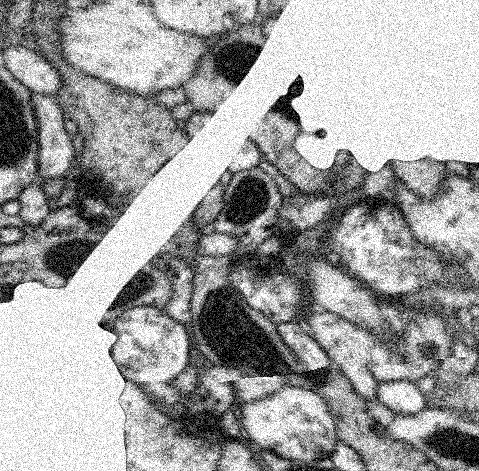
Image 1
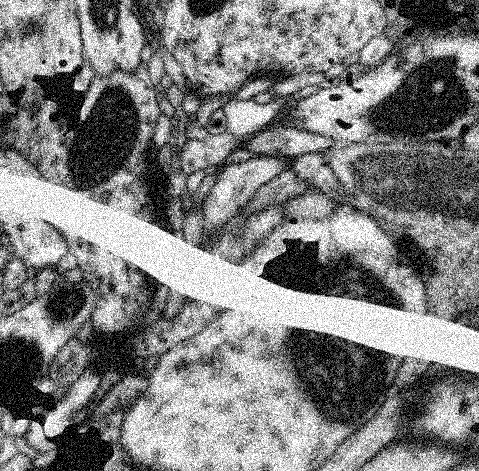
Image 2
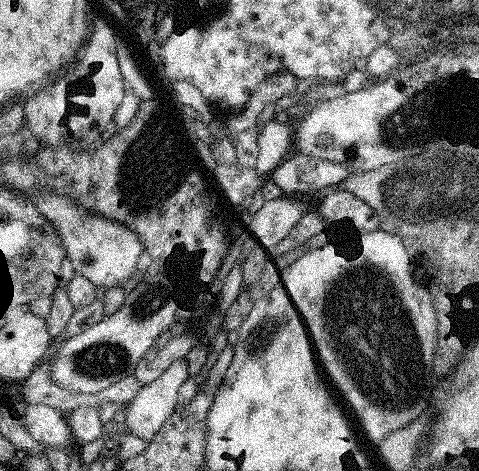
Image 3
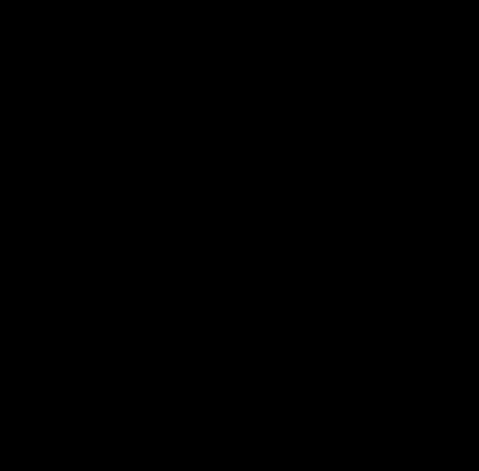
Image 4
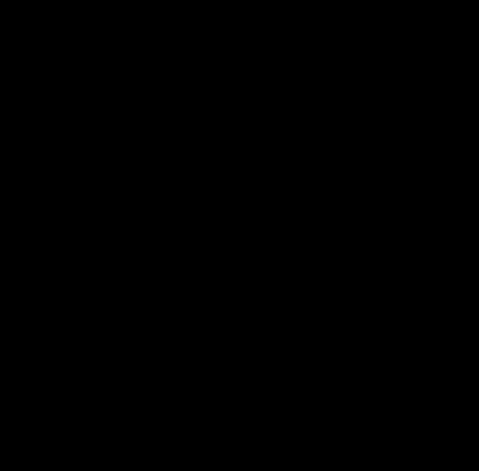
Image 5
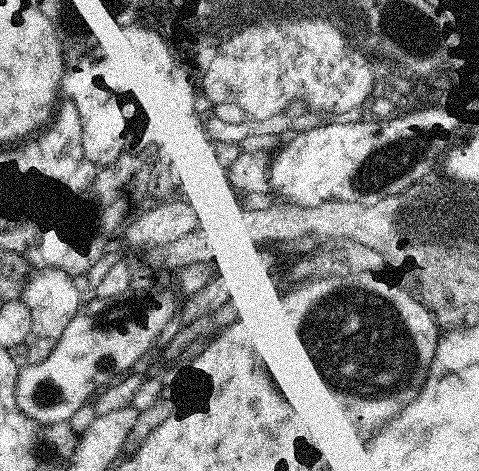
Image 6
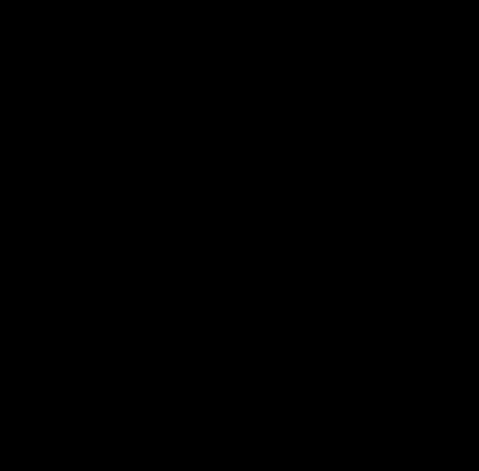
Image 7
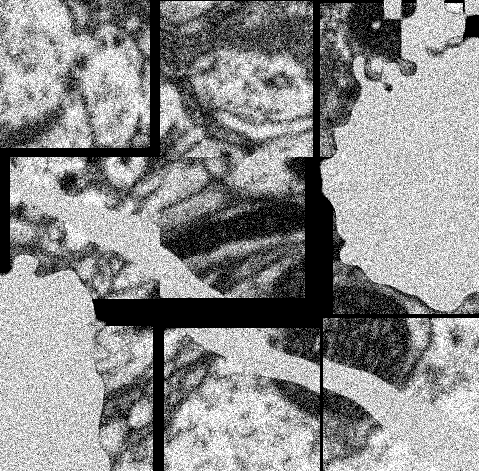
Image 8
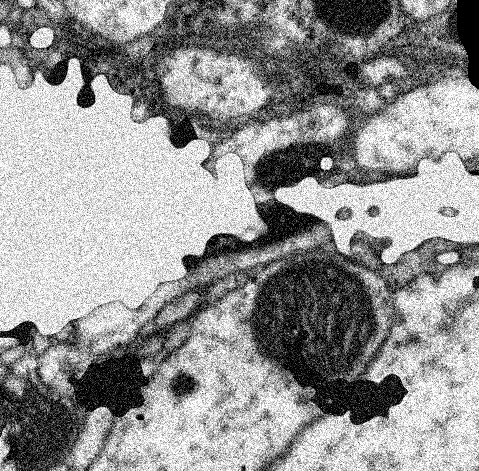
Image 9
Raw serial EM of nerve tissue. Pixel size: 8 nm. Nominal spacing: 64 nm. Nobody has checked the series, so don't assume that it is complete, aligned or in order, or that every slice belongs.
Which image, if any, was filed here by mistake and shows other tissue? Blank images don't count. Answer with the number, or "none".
1

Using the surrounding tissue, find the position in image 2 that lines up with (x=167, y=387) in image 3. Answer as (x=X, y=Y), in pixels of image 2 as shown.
(x=79, y=395)

